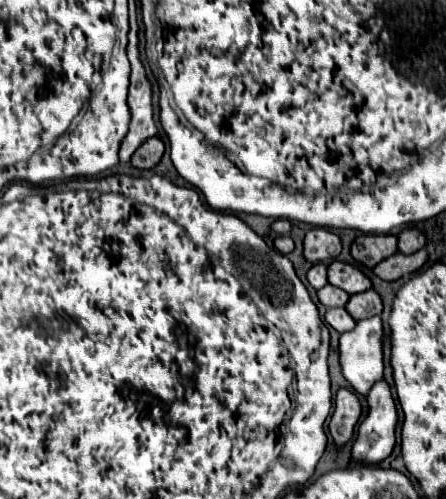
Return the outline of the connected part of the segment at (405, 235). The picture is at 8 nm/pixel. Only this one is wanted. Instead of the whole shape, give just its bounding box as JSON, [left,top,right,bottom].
[398,226,426,254]

